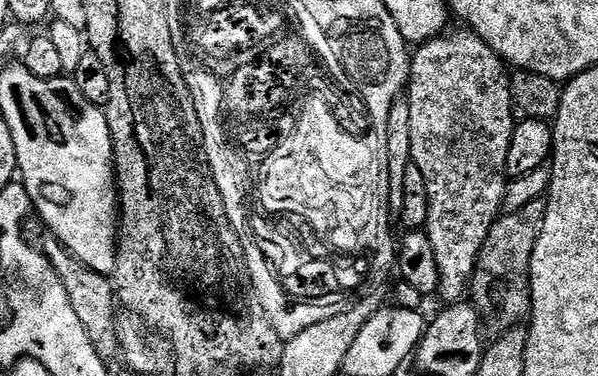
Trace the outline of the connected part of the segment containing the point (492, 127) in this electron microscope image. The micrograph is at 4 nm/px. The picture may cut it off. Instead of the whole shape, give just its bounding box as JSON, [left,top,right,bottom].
[407,29,515,304]

